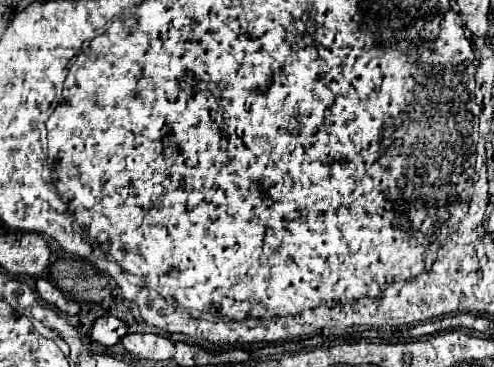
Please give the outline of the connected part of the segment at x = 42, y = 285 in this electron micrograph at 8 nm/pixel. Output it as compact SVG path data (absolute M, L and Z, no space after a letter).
M38 279L38 281L36 281L36 289L38 289L38 295L40 295L44 301L52 303L56 309L60 309L60 311L64 311L64 313L68 313L68 315L76 315L76 313L80 311L78 303L72 301L72 299L68 299L68 297L64 297L64 293L62 293L56 285L52 285L50 281Z

